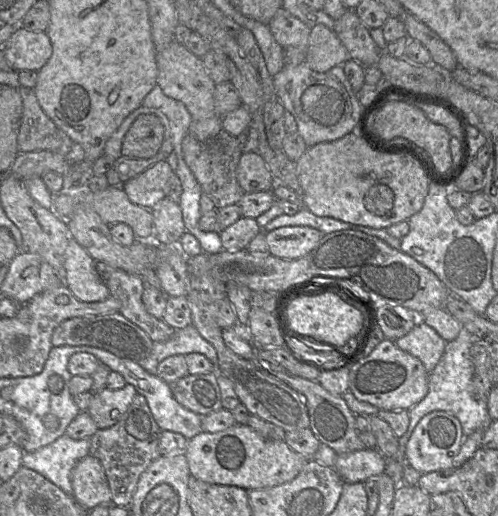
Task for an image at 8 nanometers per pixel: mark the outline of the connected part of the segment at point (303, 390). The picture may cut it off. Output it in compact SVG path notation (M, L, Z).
M261 358L257 362L264 370L286 383L303 398L309 415L309 428L321 444L329 446L337 455L365 449L355 426L355 414L349 409L342 396L329 393L317 381L290 374L281 364L271 363Z

